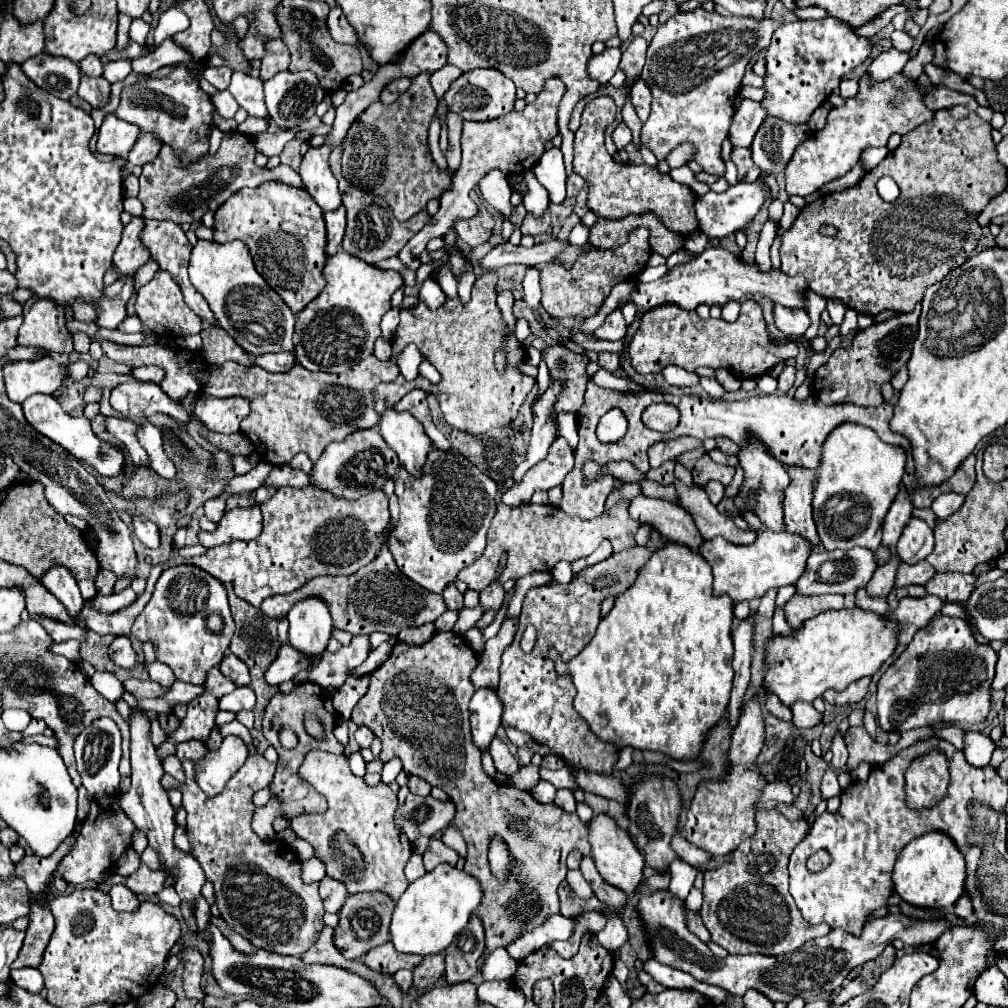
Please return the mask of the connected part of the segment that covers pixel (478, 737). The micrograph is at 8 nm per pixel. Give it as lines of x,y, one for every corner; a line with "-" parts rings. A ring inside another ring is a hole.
476,690
470,702
470,728
472,744
478,750
488,750
500,726
502,706
494,690

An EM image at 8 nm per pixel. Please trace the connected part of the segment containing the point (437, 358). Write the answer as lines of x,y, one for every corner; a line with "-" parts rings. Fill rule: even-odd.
486,272
478,276
472,288
472,298
466,304
458,298
446,298
442,308
430,310
420,300
414,308
400,312
400,324
392,338
390,362
394,362
394,354
402,352
402,346
408,346
408,342
416,344
420,354
442,374
440,384
430,384
422,380
422,388
438,398
444,420
450,426
470,434
480,434
488,428
508,426
518,416
518,408
536,384
534,378
524,376
516,368
516,362
522,362
524,358
522,344
514,336
510,340
504,338
504,326
500,322
500,310
496,306
496,282
496,272
-
500,346
508,348
508,356
512,362
504,376
498,376
492,364
494,352

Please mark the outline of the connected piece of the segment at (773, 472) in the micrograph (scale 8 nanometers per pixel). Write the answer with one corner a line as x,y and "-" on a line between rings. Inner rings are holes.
748,440
746,444
742,444
736,458
738,458
738,464
744,470
744,482
742,482
740,492
734,496
734,506
742,512
746,512
746,510
754,512
766,528
772,528
776,532
784,530
782,498
784,498
784,488
790,484
788,466
784,466
772,454
768,454
766,446
758,440
-
750,492
756,492
756,496
750,498

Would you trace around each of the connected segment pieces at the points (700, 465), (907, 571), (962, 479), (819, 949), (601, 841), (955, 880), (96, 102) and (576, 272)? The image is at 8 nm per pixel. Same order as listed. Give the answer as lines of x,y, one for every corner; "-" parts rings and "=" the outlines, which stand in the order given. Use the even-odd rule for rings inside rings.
702,456
694,468
692,468
692,480
696,486
706,486
710,480
718,480
724,486
728,486
734,478
734,468
730,466
720,466
710,460
710,456
=
926,560
918,562
914,566
900,564
896,570
894,586
900,588
900,586
910,586
910,584
924,584
924,582
928,582
928,578
932,578
932,574
936,574
936,572
932,570
932,566
928,566
=
974,454
968,456
962,464
960,470
956,470
956,474
950,478
950,492
960,492
960,494
968,494
968,490
972,490
974,486
=
654,892
650,896
642,896
638,910
644,920
650,944
654,948
654,956
672,968
692,974
696,980
720,986
736,996
744,996
746,990
758,990
772,1002
790,1002
794,998
802,998
806,1002
816,1000
820,994
836,992
842,986
842,980
848,972
864,962
876,958
888,944
894,940
902,940
906,946
924,946
932,944
942,930
948,930
950,924
946,920
932,920
932,922
918,922
902,916
900,912
888,914
884,918
868,920
862,928
860,936
848,934
846,930
832,928
826,936
808,940
800,950
786,954
786,956
762,956
762,954
748,954
748,956
726,956
726,960
718,960
706,944
702,944
692,932
686,928
684,920
684,902
680,898
672,898
668,892
=
600,814
588,824
588,834
590,834
590,844
592,844
592,858
596,862
596,868
600,876
604,878
606,884
620,888
626,894
632,894
640,884
642,884
642,868
644,868
644,858
640,856
638,848
634,846
630,834
622,830
614,818
=
928,832
912,842
908,842
892,870
894,892
908,904
918,908
950,908
964,894
966,864
962,854
954,848
954,842
940,832
=
82,78
78,96
84,98
92,108
102,108
108,104
110,98
110,82
100,78
=
638,228
632,230
638,232
638,246
636,242
626,242
618,250
596,250
590,248
578,256
578,260
572,264
572,268
564,268
560,264
546,264
540,272
540,286
542,286
542,308
552,318
588,318
596,315
602,302
608,298
612,284
618,280
632,278
640,274
646,268
646,260
650,258
650,246
648,246
648,230

